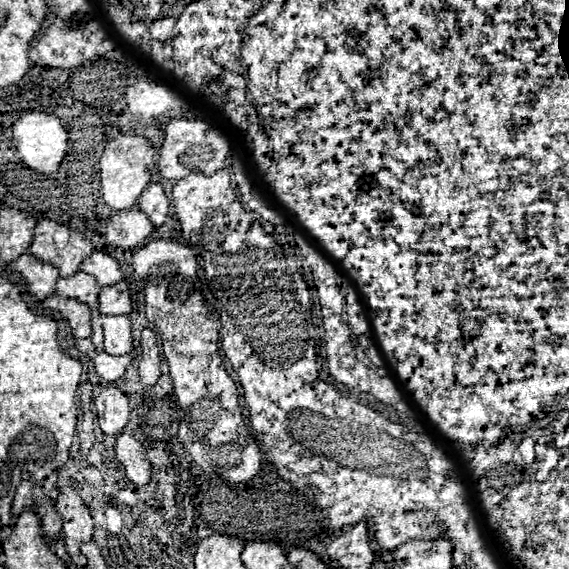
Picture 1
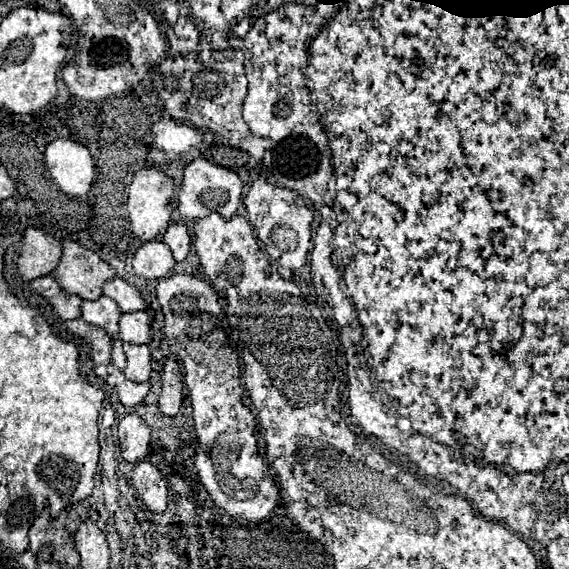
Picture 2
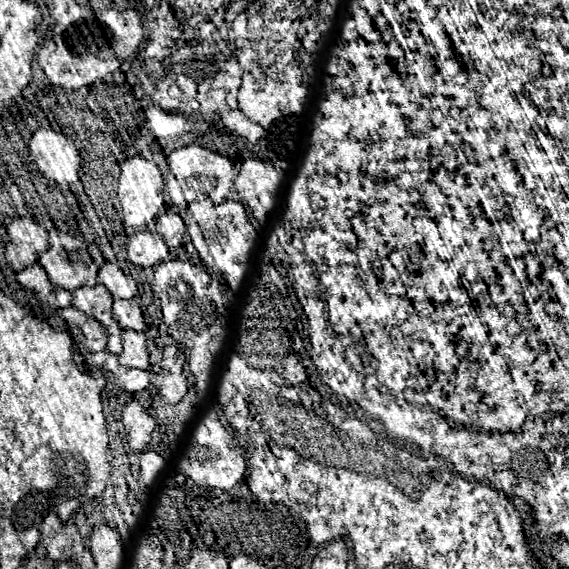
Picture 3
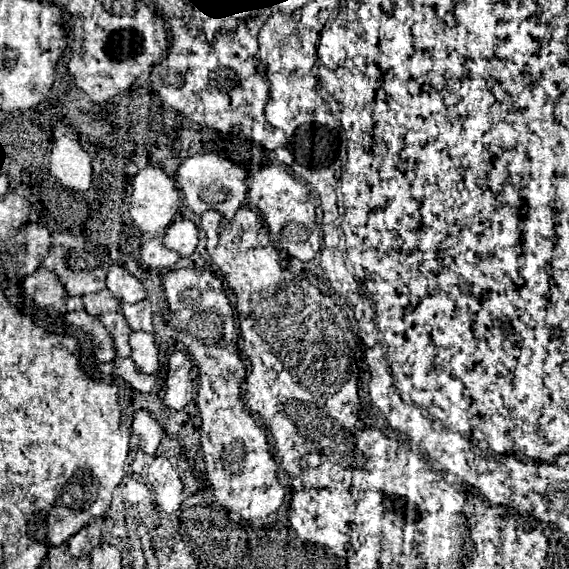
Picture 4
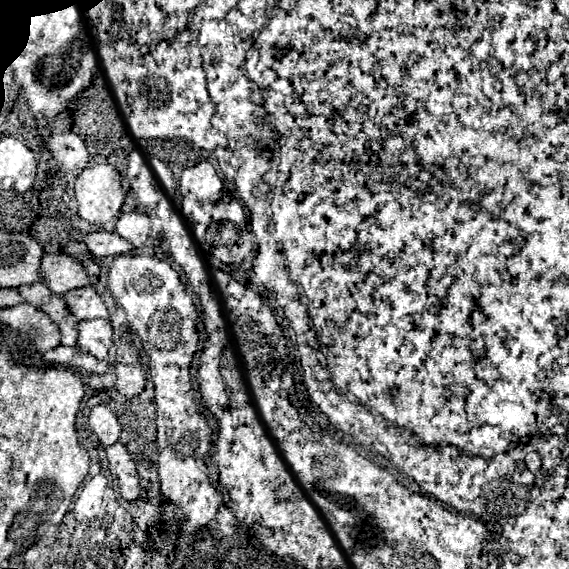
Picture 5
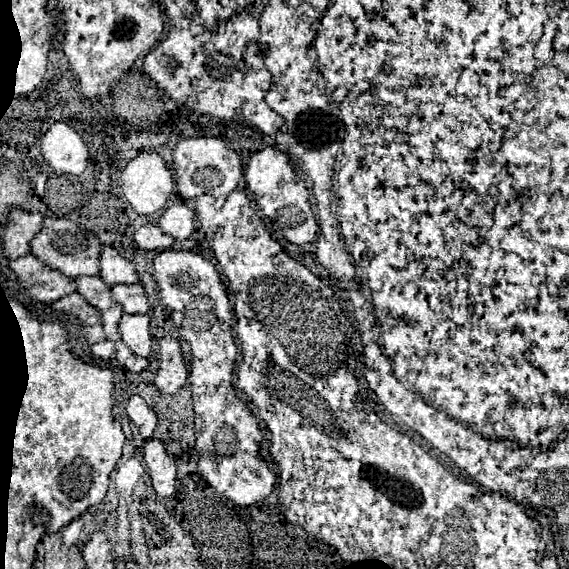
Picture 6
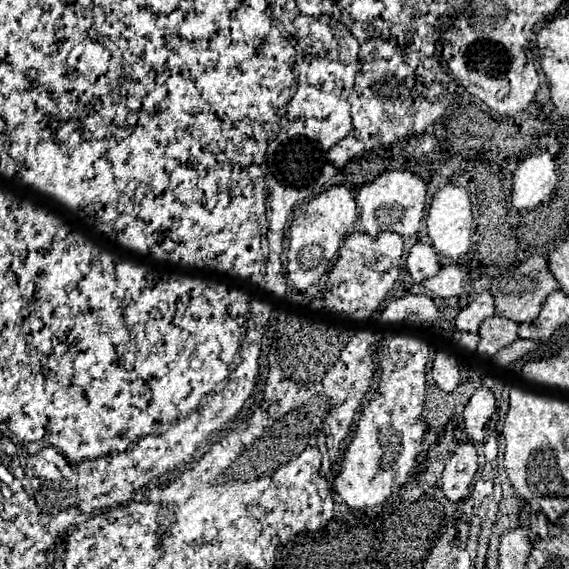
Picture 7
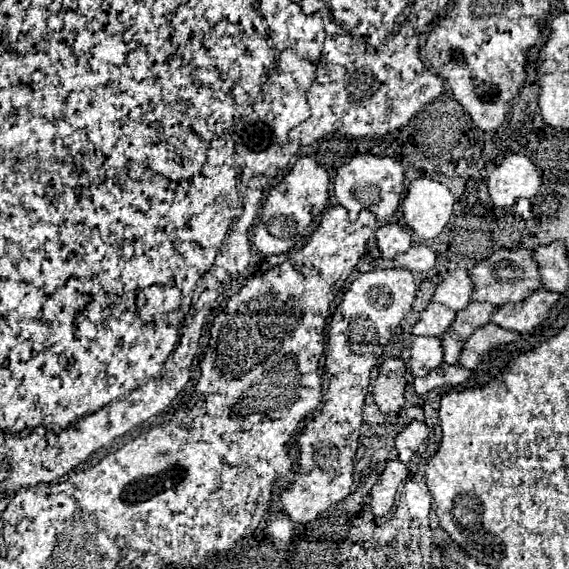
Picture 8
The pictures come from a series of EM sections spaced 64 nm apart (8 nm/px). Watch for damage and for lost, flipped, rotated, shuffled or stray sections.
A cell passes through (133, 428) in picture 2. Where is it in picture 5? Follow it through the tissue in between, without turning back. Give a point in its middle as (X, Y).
(104, 422)

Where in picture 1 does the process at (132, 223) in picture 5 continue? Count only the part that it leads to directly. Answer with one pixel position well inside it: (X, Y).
(153, 202)

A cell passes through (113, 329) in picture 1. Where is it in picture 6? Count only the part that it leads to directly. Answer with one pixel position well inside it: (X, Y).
(134, 330)

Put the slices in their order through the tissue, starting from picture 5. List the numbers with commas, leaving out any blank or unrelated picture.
5, 8, 6, 4, 7, 3, 2, 1

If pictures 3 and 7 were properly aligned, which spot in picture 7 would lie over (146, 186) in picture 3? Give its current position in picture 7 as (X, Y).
(439, 213)

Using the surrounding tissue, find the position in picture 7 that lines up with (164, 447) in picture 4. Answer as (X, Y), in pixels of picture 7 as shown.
(463, 434)

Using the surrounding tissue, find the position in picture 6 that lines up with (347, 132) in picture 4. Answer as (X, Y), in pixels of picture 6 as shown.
(347, 116)

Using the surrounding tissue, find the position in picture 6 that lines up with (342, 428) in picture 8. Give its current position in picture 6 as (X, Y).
(207, 413)

